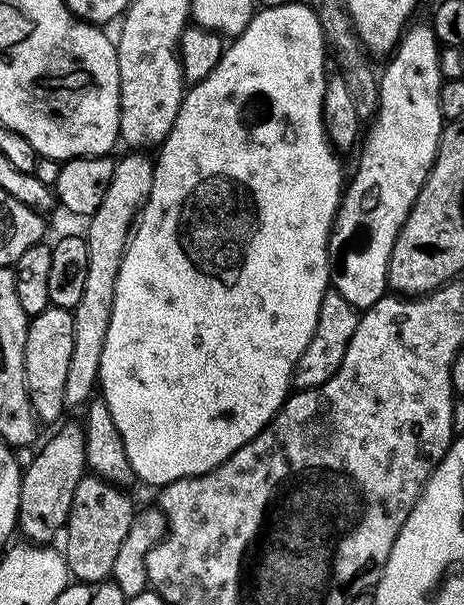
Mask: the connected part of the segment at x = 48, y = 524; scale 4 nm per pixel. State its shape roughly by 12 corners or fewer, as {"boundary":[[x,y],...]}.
{"boundary":[[82,421],[21,470],[17,530],[51,544],[88,473]]}

